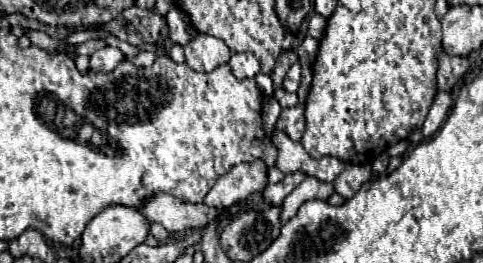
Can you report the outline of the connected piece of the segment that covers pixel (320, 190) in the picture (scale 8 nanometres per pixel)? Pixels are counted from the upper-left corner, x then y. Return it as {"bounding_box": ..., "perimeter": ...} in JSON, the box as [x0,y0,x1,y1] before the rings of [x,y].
{"bounding_box":[282,177,334,226],"perimeter":[[[306,177],[306,179],[284,199],[284,205],[282,205],[282,226],[286,224],[288,219],[292,219],[292,217],[296,215],[296,211],[298,211],[306,201],[312,201],[312,199],[326,201],[332,193],[334,193],[332,183],[324,183],[324,181],[318,181],[318,179],[314,179],[314,177]]]}

